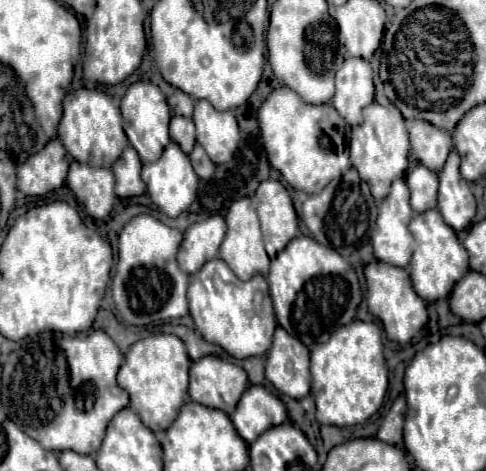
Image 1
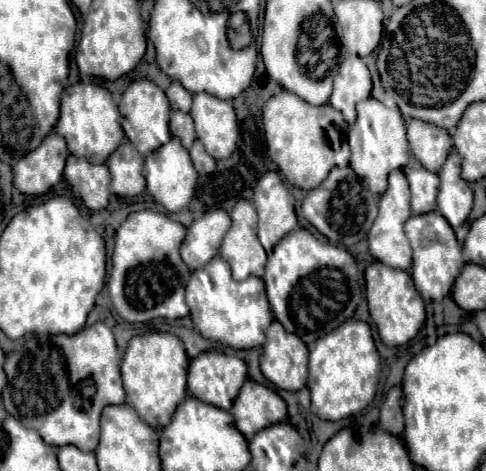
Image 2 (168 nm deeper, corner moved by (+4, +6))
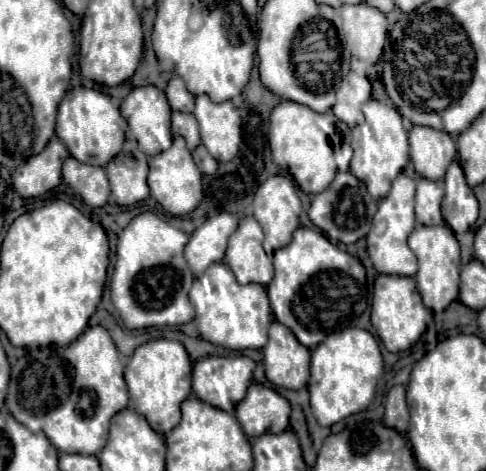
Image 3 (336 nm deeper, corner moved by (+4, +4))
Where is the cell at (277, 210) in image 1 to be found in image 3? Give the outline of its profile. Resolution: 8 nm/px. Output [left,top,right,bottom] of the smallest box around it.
[252,175,300,255]

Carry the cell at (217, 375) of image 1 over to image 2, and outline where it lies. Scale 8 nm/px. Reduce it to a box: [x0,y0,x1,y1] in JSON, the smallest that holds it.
[188,351,248,411]

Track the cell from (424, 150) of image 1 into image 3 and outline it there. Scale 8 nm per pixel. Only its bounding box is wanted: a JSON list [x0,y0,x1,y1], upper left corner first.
[408,125,456,179]

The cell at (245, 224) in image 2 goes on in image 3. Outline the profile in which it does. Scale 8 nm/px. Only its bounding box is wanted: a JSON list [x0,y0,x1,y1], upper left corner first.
[224,215,272,285]

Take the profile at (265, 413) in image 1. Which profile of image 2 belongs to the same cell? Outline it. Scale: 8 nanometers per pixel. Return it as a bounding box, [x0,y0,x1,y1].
[230,379,288,441]

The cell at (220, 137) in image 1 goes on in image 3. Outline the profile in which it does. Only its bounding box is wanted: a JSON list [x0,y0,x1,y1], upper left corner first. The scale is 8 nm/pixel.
[194,95,242,161]

